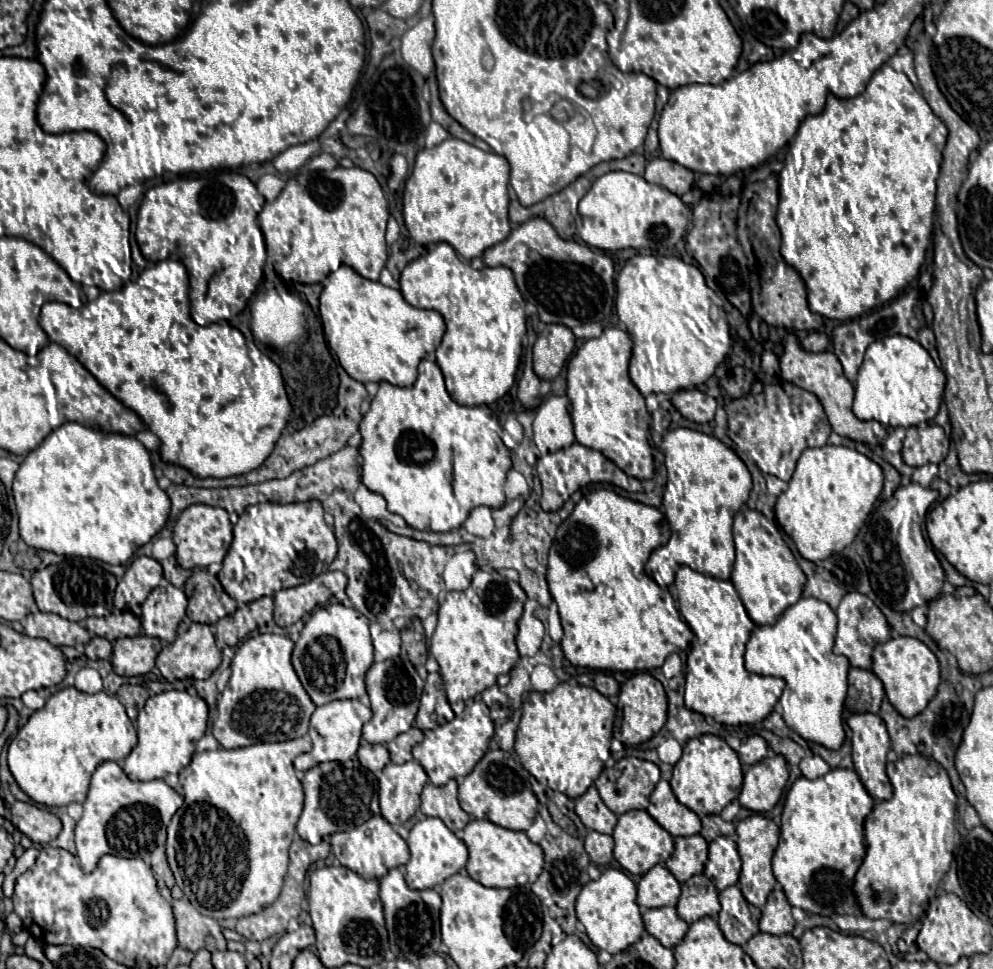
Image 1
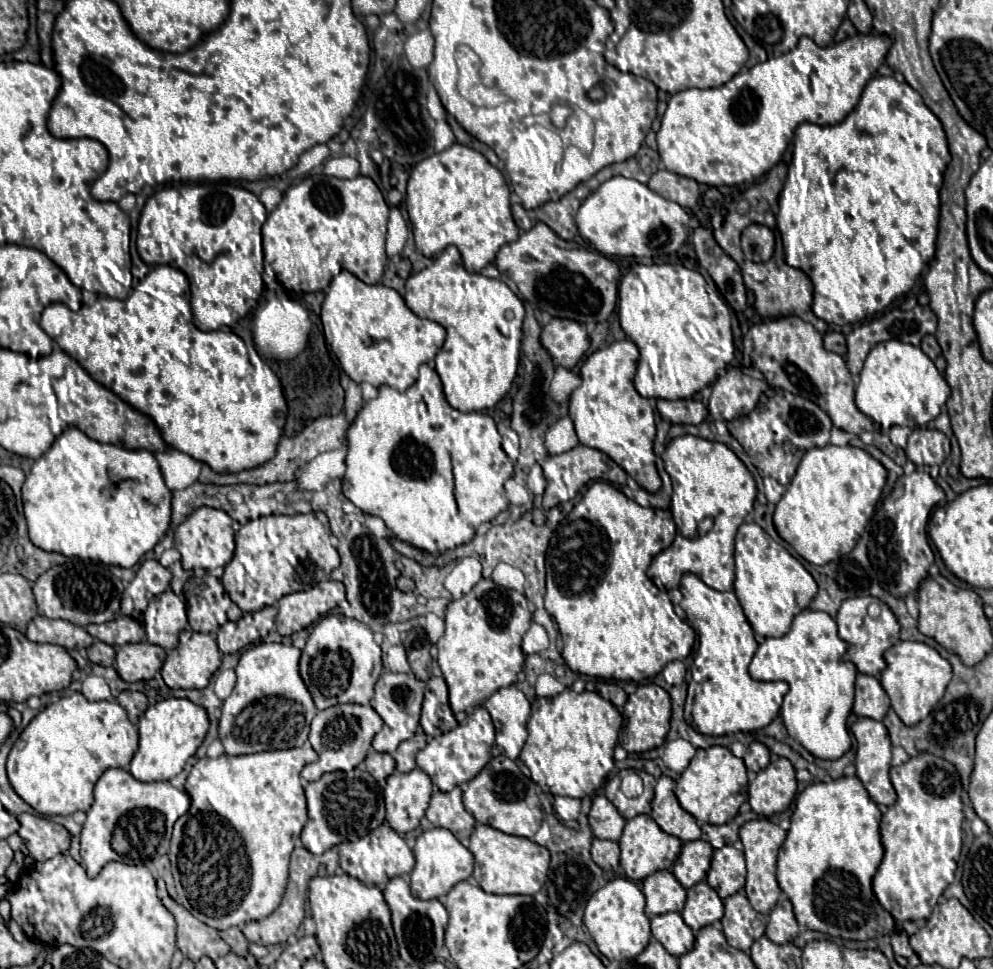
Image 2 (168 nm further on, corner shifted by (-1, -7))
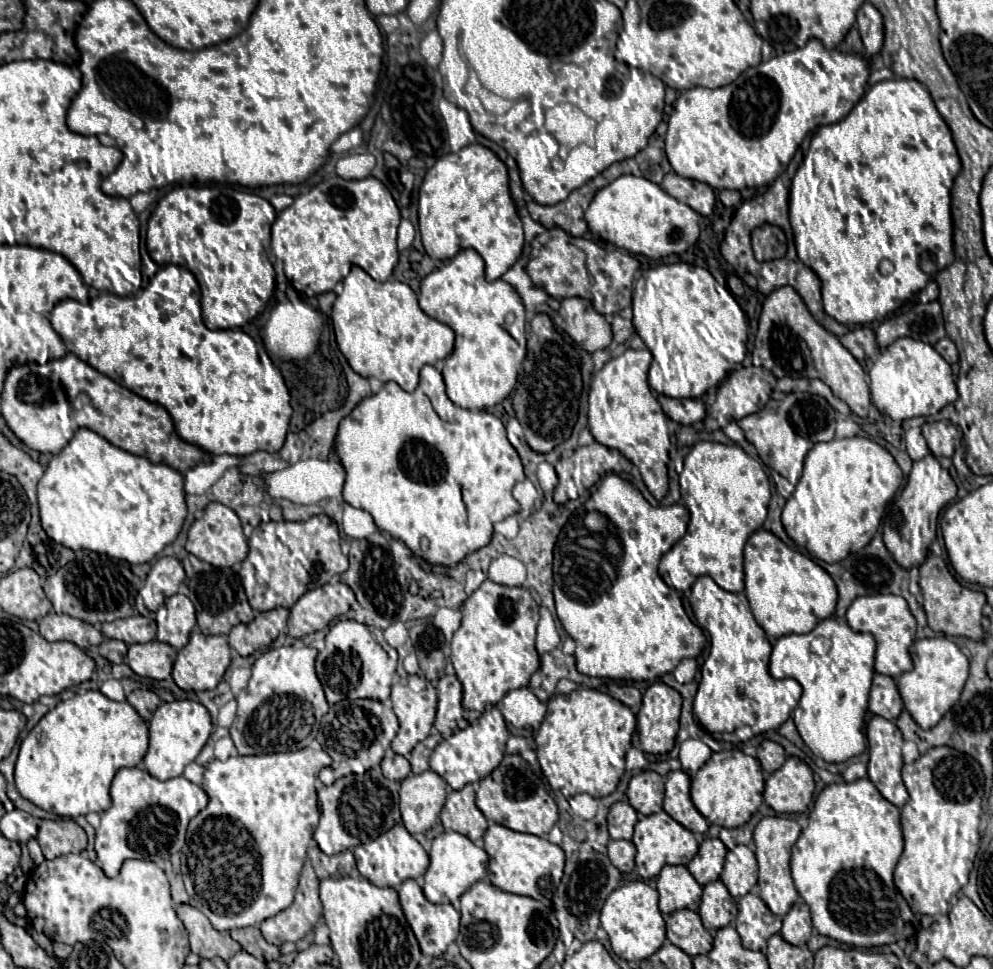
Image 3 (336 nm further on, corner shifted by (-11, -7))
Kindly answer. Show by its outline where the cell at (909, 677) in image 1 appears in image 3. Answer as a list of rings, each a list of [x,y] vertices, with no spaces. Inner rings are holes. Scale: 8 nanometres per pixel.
[[[945,636],[917,640],[909,648],[909,654],[913,660],[913,668],[901,674],[901,678],[897,680],[897,688],[901,692],[907,712],[923,730],[927,730],[943,718],[943,714],[955,704],[955,700],[959,700],[959,694],[969,674],[969,662],[965,654]]]

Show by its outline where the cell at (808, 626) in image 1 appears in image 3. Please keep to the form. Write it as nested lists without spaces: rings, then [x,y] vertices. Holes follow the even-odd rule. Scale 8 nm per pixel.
[[[835,618],[821,620],[809,634],[781,636],[773,646],[773,652],[769,658],[769,674],[773,678],[795,678],[803,686],[803,696],[793,710],[792,718],[809,750],[815,756],[823,758],[825,762],[835,762],[835,764],[845,762],[865,750],[865,736],[861,728],[863,728],[863,718],[867,710],[871,678],[875,674],[873,658],[875,658],[873,636],[853,632],[845,622],[839,622]]]

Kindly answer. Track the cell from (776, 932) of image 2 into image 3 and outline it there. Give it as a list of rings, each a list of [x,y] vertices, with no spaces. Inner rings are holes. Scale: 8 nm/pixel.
[[[795,902],[791,910],[783,916],[783,928],[781,936],[795,946],[801,946],[811,936],[811,914],[809,906],[805,902]]]

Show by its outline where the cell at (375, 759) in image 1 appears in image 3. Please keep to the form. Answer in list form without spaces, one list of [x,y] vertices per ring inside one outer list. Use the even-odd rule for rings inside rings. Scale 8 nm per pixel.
[[[387,750],[381,762],[381,770],[383,770],[383,776],[389,780],[403,780],[407,774],[411,774],[411,764],[407,762],[407,758]]]

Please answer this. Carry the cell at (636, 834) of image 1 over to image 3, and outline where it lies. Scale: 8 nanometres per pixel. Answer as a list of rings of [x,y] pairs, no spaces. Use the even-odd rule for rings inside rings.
[[[657,812],[657,814],[651,814],[651,816],[643,816],[637,826],[635,826],[635,836],[633,836],[633,844],[637,848],[637,856],[635,856],[635,866],[637,866],[637,872],[641,878],[645,880],[651,880],[655,878],[661,868],[665,864],[671,864],[671,866],[685,866],[691,862],[691,858],[695,856],[699,844],[693,836],[693,832],[689,832],[687,828],[683,828],[681,824],[677,824],[669,814],[665,812]]]

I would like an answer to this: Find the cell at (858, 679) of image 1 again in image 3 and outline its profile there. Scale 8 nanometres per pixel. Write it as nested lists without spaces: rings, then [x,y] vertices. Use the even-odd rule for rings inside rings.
[[[875,674],[869,692],[869,710],[887,720],[895,720],[903,710],[903,700],[897,692],[897,684],[891,676]]]

